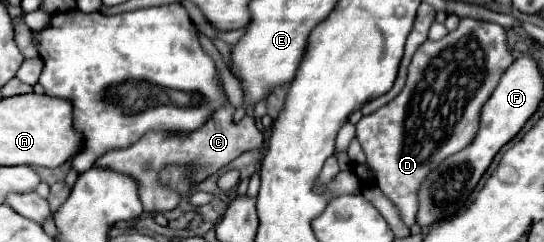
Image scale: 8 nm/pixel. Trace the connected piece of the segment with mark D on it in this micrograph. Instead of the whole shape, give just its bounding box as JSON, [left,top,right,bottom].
[357,16,515,226]

